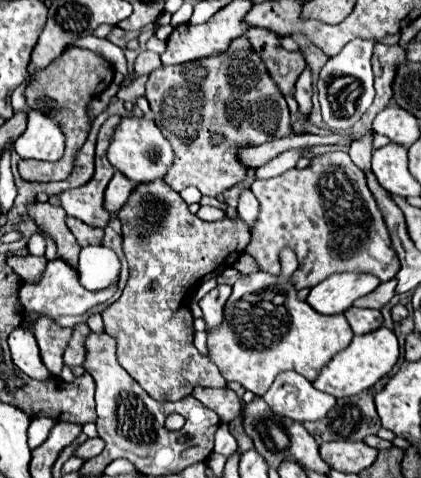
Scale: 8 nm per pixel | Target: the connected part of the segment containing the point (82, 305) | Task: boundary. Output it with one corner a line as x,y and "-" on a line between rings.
51,260
39,284
25,282
19,298
23,304
27,304
27,312
41,312
43,316
59,318
59,316
69,316
69,314
85,314
93,306
107,302
115,294
115,290
117,288
107,288
107,292
87,292
81,288
79,280
75,280
75,270
71,266
61,264
61,260

